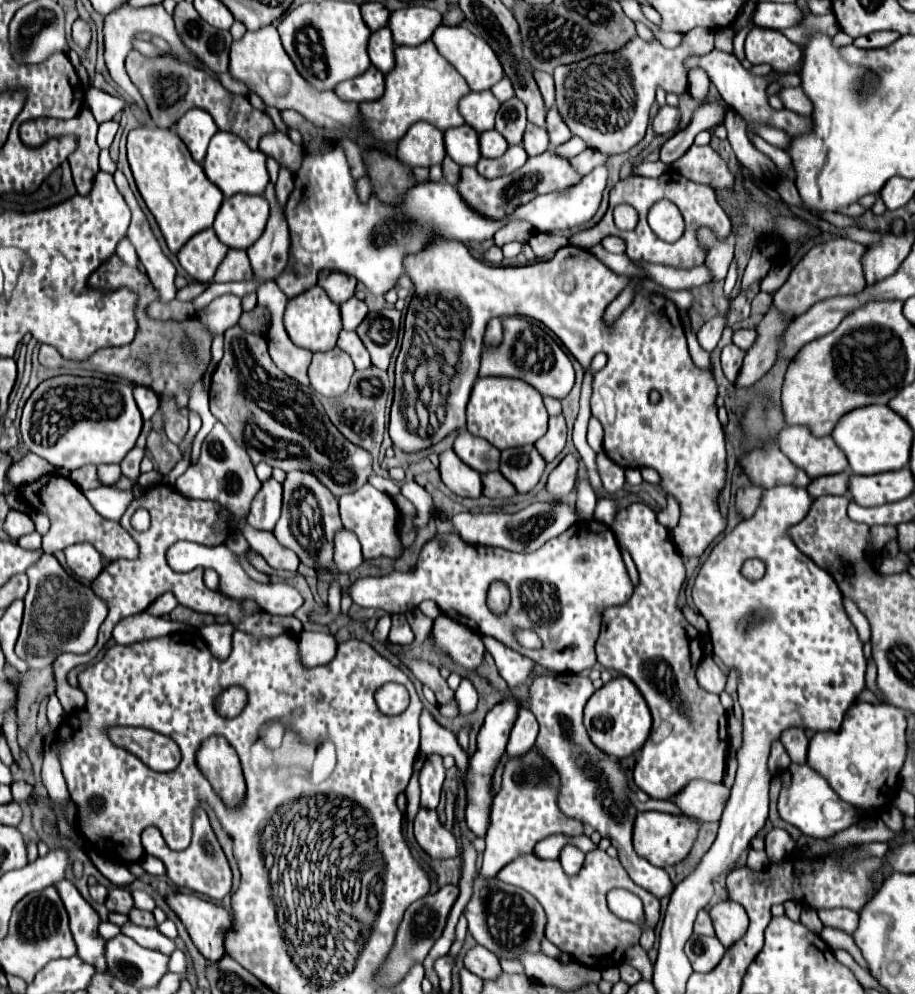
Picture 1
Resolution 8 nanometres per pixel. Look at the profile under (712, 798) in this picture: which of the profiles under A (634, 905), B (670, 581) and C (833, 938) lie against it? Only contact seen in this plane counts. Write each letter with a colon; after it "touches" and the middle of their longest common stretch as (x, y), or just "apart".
A: apart
B: touches (694, 780)
C: apart

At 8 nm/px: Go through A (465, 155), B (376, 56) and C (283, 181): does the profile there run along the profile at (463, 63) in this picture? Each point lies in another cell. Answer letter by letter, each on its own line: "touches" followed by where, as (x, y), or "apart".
A: apart
B: apart
C: apart

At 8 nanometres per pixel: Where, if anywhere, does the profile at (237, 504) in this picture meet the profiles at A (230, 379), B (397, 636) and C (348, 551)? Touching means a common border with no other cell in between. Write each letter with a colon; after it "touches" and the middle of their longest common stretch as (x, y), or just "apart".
A: touches (239, 444)
B: apart
C: apart

